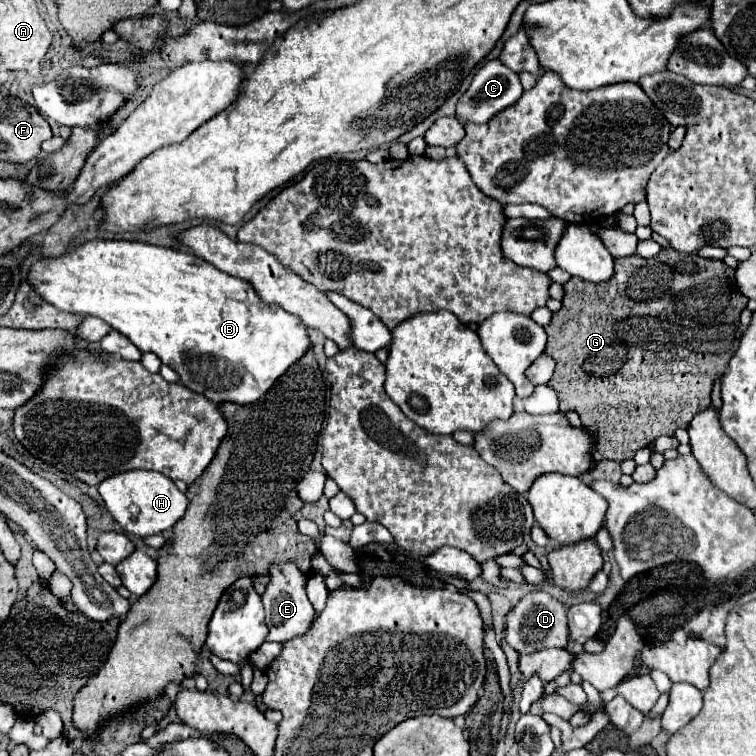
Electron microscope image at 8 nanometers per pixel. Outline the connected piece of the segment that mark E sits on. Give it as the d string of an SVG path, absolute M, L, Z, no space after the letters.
M284 562L278 566L272 566L270 570L270 584L266 586L264 602L266 602L266 626L270 630L268 642L286 642L294 636L306 634L310 630L312 620L314 620L314 608L306 596L306 576L292 564Z

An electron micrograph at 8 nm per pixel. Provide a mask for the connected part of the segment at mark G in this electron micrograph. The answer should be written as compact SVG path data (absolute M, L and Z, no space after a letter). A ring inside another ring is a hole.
M666 248L654 258L640 258L638 254L616 258L614 276L600 284L572 276L564 284L564 290L560 312L556 312L552 322L544 328L548 334L546 354L556 360L556 372L548 384L558 392L562 412L576 410L584 428L600 430L596 458L610 458L616 462L634 458L636 450L652 444L654 438L662 434L672 436L676 428L688 428L694 414L710 406L712 386L722 378L738 348L738 336L742 334L740 312L748 304L736 290L734 268L726 266L722 260L708 260L698 254L682 254L674 248ZM640 266L664 266L664 270L676 278L672 290L668 290L672 302L664 302L664 306L672 310L672 322L680 326L680 334L670 332L668 326L660 326L656 318L628 318L628 314L640 310L640 302L632 302L624 286L628 286L628 278L632 278Z

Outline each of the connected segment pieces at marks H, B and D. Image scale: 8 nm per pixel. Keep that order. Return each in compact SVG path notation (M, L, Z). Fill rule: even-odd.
M132 470L132 472L120 472L114 476L108 476L104 482L100 482L98 492L104 500L104 506L114 516L114 520L126 532L142 536L142 538L160 534L168 528L172 528L178 522L178 518L182 518L182 514L186 512L186 506L188 506L186 496L176 488L174 480L168 478L166 474L154 472L154 470ZM130 504L136 504L140 508L140 512L136 516L132 516L128 512Z
M90 240L60 258L36 260L30 266L28 280L56 308L98 316L128 336L142 352L154 352L166 366L176 370L184 386L216 404L256 402L312 346L308 328L300 318L276 304L266 304L248 280L224 274L186 250L128 240Z
M536 590L526 594L508 614L506 614L506 642L518 654L532 654L544 648L566 648L568 644L568 618L566 606L552 598L548 592Z

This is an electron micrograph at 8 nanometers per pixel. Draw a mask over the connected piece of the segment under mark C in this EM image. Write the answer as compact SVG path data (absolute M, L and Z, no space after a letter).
M498 58L496 60L488 60L472 78L470 88L464 92L464 96L460 98L460 102L456 104L456 118L466 124L466 122L474 122L474 124L484 124L488 120L492 120L498 112L502 112L504 108L512 106L520 96L522 96L522 84L516 72L508 70L508 66L504 66Z

